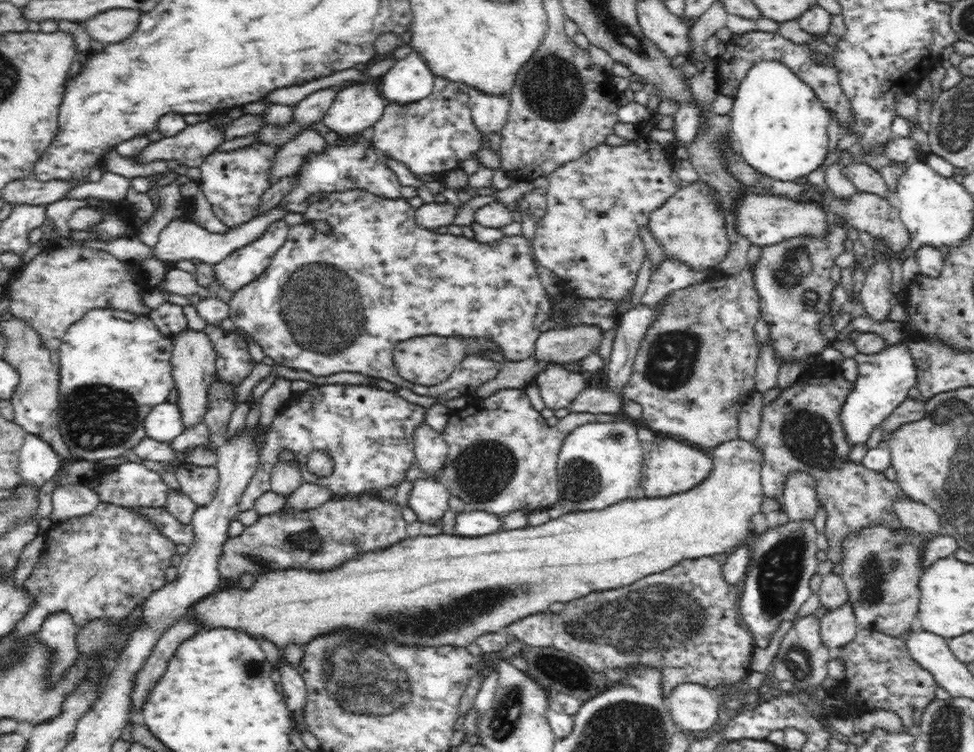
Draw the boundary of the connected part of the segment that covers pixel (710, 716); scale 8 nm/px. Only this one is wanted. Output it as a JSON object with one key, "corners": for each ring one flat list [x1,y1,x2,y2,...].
{"corners":[[682,683,667,698,669,714,678,730,705,732,718,727,724,719,713,689]]}

